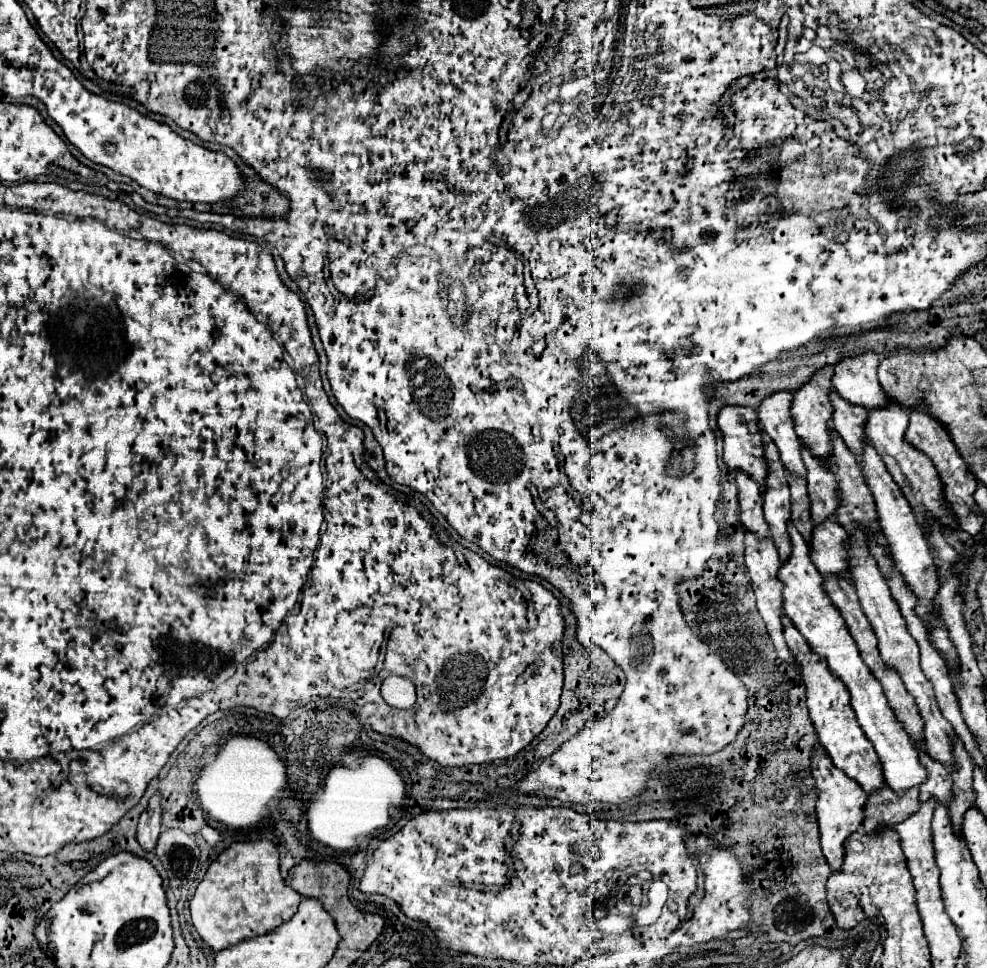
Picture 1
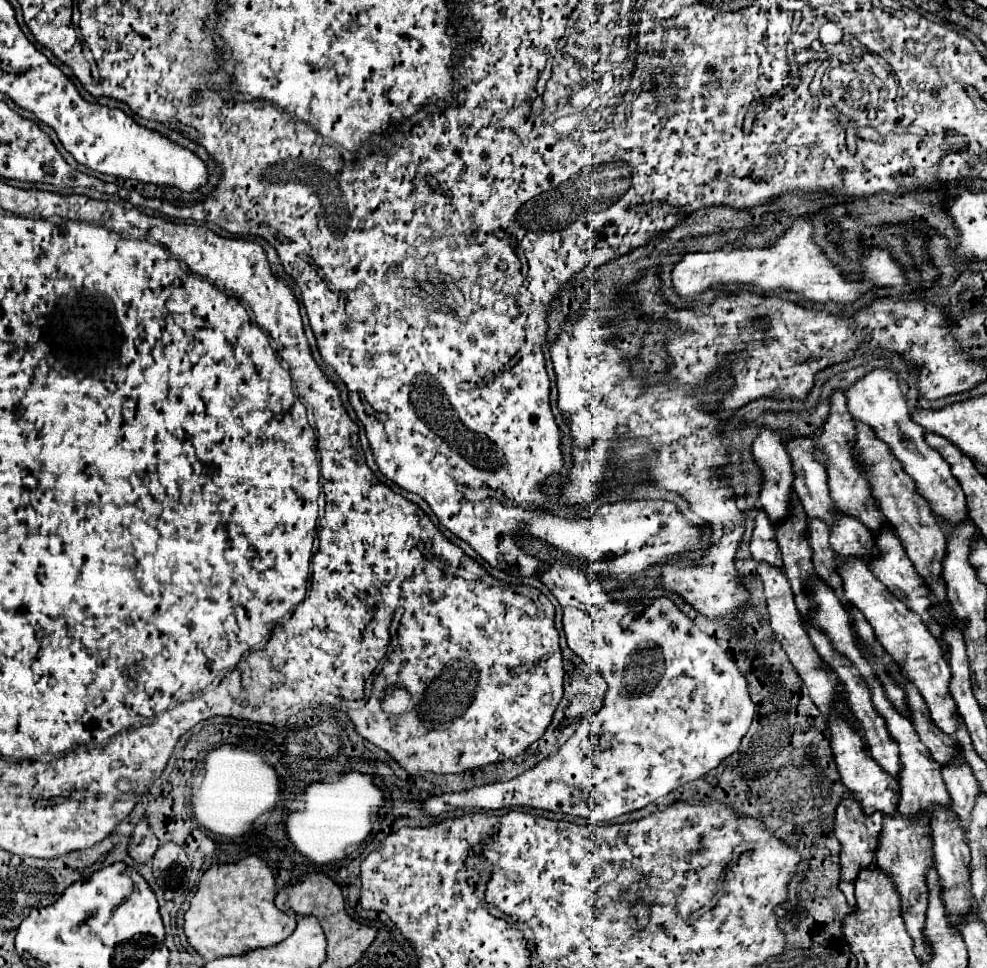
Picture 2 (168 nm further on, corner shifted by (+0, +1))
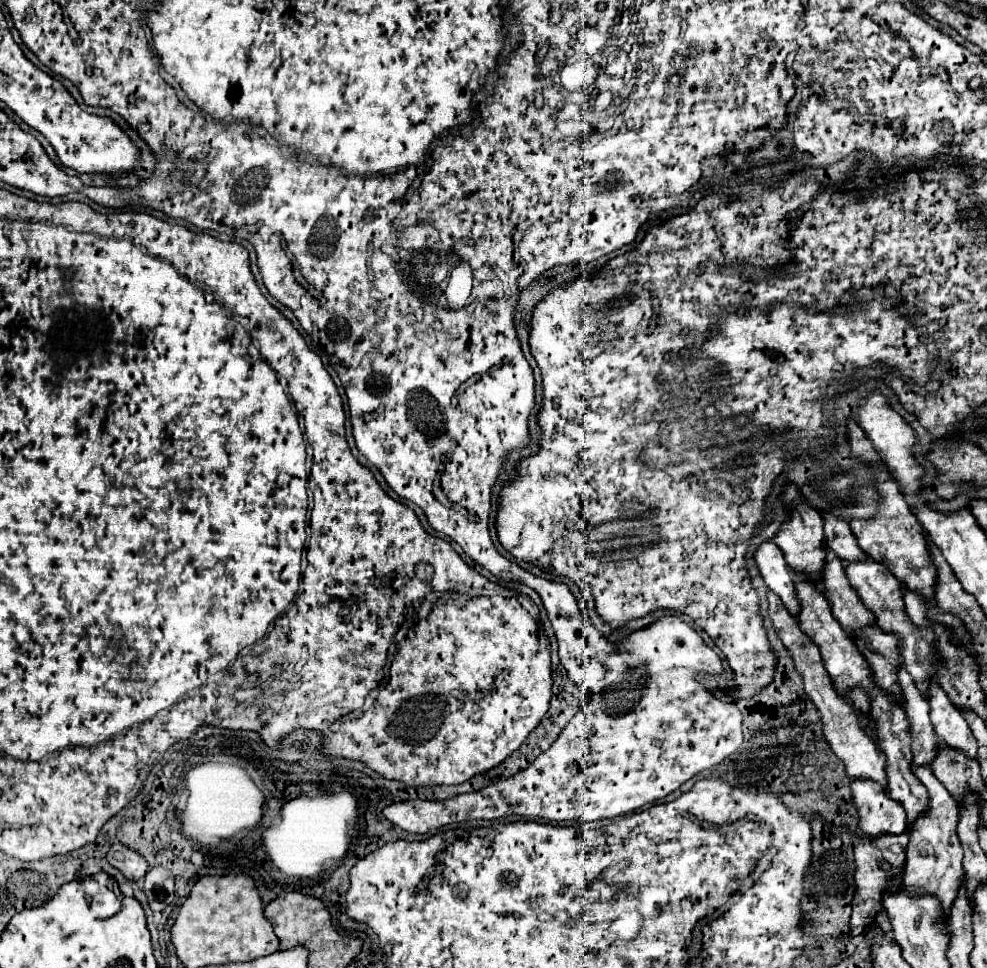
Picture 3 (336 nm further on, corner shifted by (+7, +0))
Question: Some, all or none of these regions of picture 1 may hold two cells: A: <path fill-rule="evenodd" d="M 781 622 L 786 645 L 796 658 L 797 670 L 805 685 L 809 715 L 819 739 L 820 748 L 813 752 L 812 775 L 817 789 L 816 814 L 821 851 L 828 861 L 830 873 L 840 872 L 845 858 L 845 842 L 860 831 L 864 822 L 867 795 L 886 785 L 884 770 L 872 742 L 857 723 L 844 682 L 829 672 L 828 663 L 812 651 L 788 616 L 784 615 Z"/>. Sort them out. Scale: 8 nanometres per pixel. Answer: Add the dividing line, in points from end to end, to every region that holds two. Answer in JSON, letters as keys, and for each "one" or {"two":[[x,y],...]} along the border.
{"A":{"two":[[820,748],[825,751],[838,768],[863,789],[866,795]]}}

